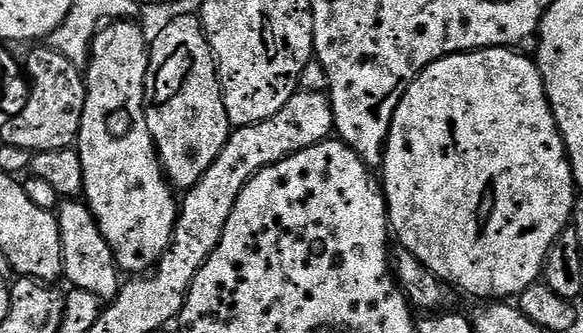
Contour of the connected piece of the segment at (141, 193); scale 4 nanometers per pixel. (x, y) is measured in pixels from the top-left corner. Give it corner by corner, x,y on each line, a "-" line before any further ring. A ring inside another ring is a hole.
114,20
109,24
103,25
95,34
93,42
90,44
90,57
88,65
84,70
86,80
86,108
82,117
82,128
78,133
76,149
82,160
82,171
84,172
84,184
82,185
82,194
84,201
94,214
96,224
100,232
104,232
104,240
108,240
111,249
114,250
114,260
118,263
119,271
128,273
130,276
142,276
154,269
158,261
162,259
162,253
170,246
174,225
178,219
179,203
174,202
175,191
166,180
166,171
162,169
162,161
158,159
158,149
154,147
152,132
148,132
148,120
146,119
146,73
150,67
150,47
148,45
148,34
137,26
134,20

